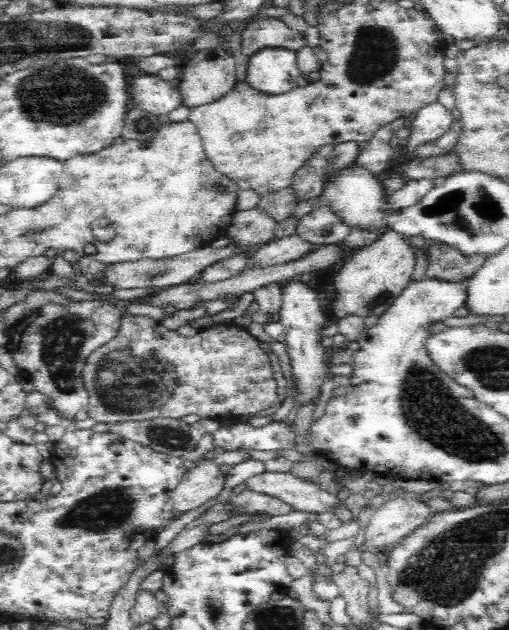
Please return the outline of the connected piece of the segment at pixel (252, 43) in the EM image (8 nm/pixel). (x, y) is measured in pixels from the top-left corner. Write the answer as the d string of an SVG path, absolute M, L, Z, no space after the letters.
M260 16L248 24L248 30L240 34L240 51L252 56L264 47L286 47L288 50L298 51L307 46L306 37L278 18Z

